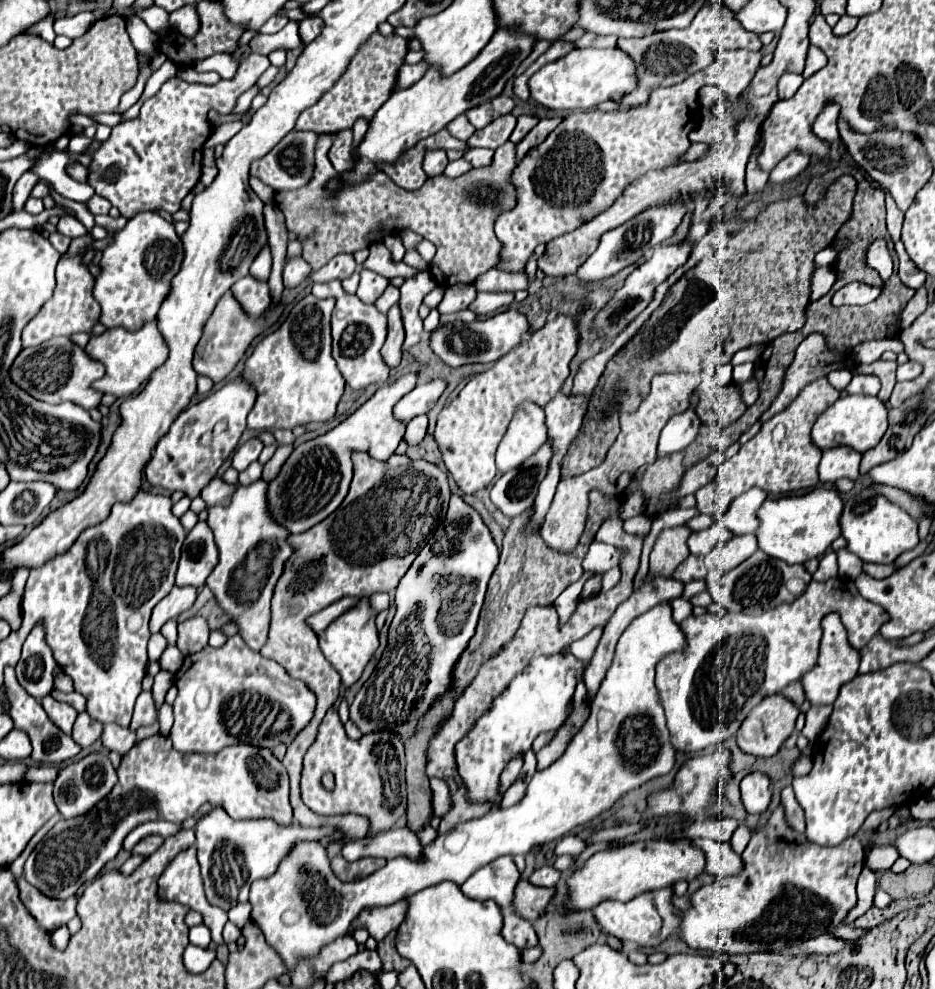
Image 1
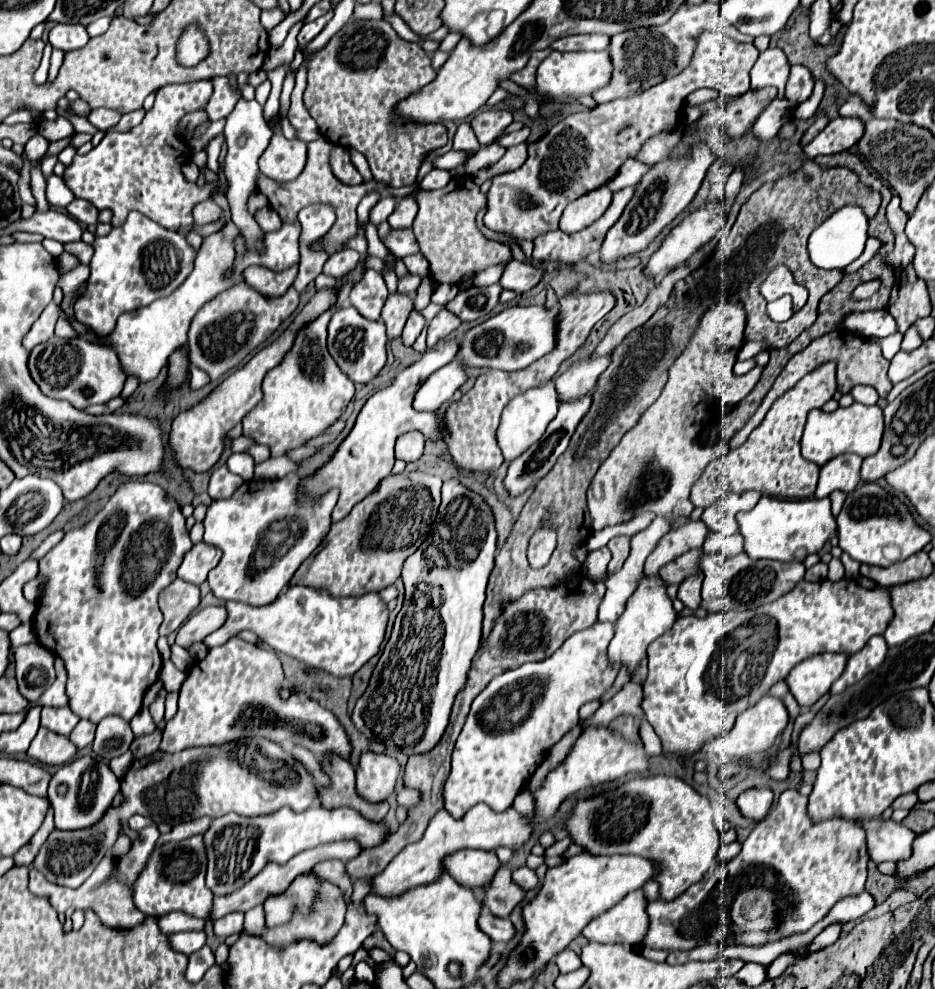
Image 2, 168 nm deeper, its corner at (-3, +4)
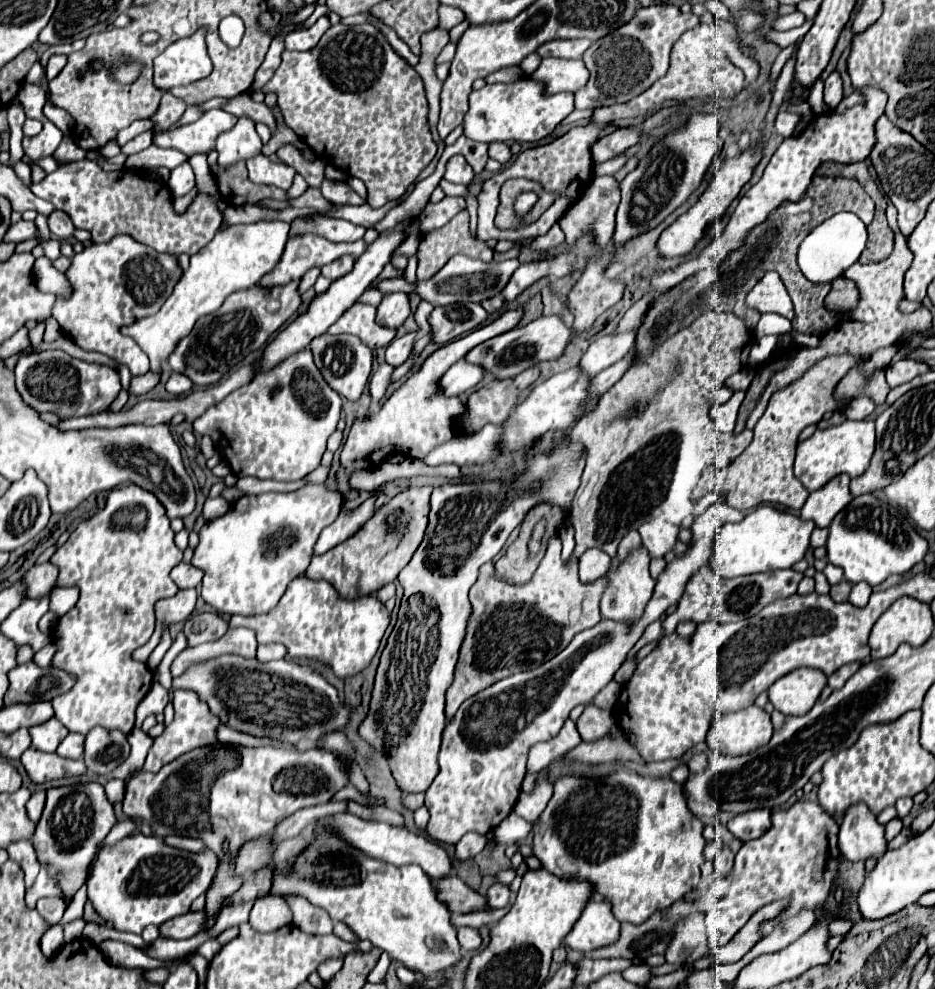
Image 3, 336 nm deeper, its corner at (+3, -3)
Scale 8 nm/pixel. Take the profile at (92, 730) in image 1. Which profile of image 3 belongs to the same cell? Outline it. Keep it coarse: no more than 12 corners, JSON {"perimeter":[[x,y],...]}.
{"perimeter":[[70,733],[60,743],[56,753],[66,759],[82,757],[84,737]]}

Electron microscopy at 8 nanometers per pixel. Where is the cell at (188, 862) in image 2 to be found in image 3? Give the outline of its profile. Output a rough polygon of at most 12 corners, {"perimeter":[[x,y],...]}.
{"perimeter":[[156,835],[104,845],[86,881],[118,931],[190,911],[218,861]]}

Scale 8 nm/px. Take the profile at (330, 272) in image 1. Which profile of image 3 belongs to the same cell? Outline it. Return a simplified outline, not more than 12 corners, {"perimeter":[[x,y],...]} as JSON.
{"perimeter":[[344,255],[322,267],[322,275],[336,281],[352,271],[354,257]]}

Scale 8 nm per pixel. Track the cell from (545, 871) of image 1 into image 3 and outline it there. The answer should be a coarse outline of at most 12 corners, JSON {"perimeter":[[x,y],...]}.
{"perimeter":[[492,885],[486,893],[486,905],[500,909],[508,905],[510,887]]}

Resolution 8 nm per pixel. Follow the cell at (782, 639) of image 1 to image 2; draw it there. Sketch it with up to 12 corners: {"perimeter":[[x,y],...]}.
{"perimeter":[[804,580],[648,646],[664,754],[730,732],[796,664],[884,634],[888,592]]}

